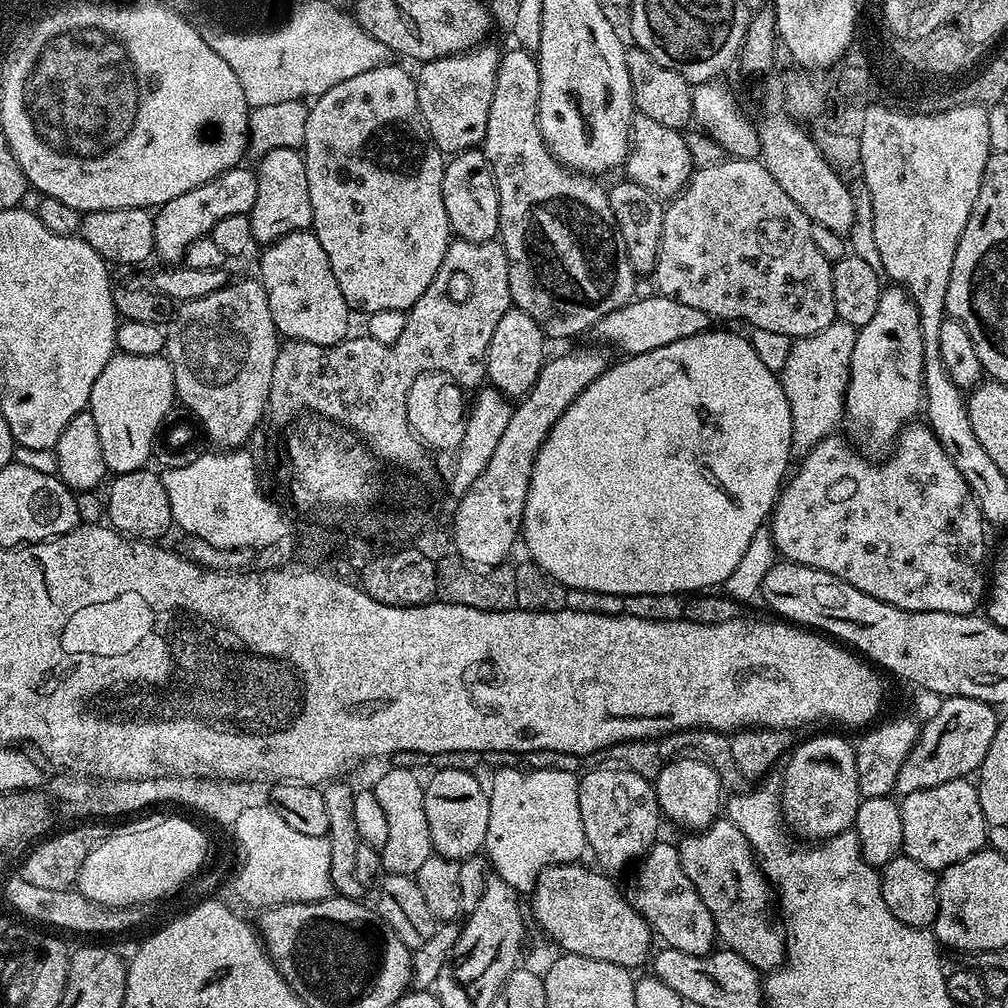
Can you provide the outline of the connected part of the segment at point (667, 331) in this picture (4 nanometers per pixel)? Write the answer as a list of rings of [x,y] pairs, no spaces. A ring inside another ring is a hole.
[[[659,294],[651,295],[644,296],[641,300],[633,298],[598,321],[594,335],[601,340],[599,343],[613,344],[624,356],[637,356],[658,350],[658,346],[670,346],[670,342],[678,342],[678,338],[702,334],[713,327],[713,317],[697,310],[695,306],[685,306],[682,302],[674,302],[674,298]]]

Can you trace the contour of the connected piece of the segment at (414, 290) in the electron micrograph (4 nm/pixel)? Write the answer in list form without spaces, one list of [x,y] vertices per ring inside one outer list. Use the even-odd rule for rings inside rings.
[[[395,62],[380,64],[374,70],[366,70],[366,74],[358,74],[355,78],[346,78],[346,82],[338,82],[334,90],[326,90],[326,94],[315,97],[308,109],[302,155],[306,166],[306,182],[310,186],[311,231],[315,232],[318,242],[322,242],[326,258],[330,258],[330,270],[334,270],[334,278],[338,278],[338,287],[342,290],[342,298],[346,298],[349,309],[360,309],[363,312],[407,313],[408,309],[414,306],[414,302],[418,302],[418,298],[426,294],[426,286],[430,286],[434,274],[438,274],[438,266],[442,266],[442,258],[450,243],[448,215],[442,202],[442,174],[446,156],[438,150],[424,125],[413,73],[399,68]]]

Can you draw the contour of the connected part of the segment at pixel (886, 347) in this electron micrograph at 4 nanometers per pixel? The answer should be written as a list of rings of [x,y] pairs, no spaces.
[[[885,287],[874,318],[857,331],[849,364],[844,416],[853,432],[851,439],[861,449],[882,451],[895,441],[905,424],[917,419],[916,411],[921,411],[924,399],[923,349],[918,308],[903,288]]]

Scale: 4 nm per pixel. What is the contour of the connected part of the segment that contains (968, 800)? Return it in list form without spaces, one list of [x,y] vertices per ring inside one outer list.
[[[971,779],[942,782],[930,790],[918,790],[899,801],[902,818],[903,855],[914,858],[937,874],[981,851],[988,839],[988,823],[984,821],[980,793]]]

